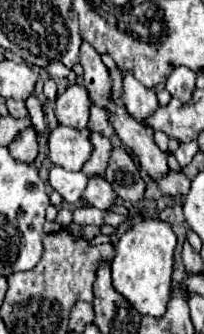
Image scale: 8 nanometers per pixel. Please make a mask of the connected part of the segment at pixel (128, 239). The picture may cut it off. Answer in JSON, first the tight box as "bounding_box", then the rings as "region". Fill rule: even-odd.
{"bounding_box":[110,217,176,317],"region":[[[152,217],[132,223],[116,243],[116,255],[110,263],[112,285],[134,305],[134,309],[140,315],[152,315],[152,317],[164,315],[172,289],[170,275],[174,267],[174,249],[176,249],[176,235],[172,227]]]}

